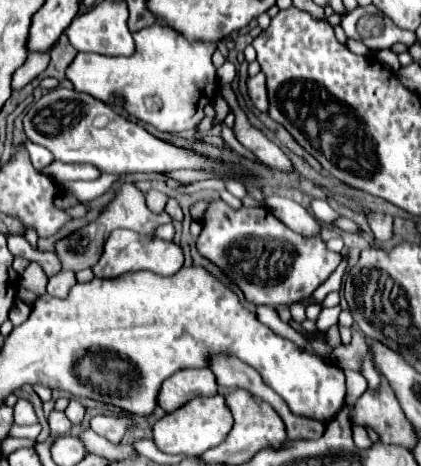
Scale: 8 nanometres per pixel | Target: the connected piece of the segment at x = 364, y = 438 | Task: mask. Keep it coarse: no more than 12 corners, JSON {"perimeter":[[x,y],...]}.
{"perimeter":[[354,427],[354,443],[368,449],[372,439],[366,429]]}

